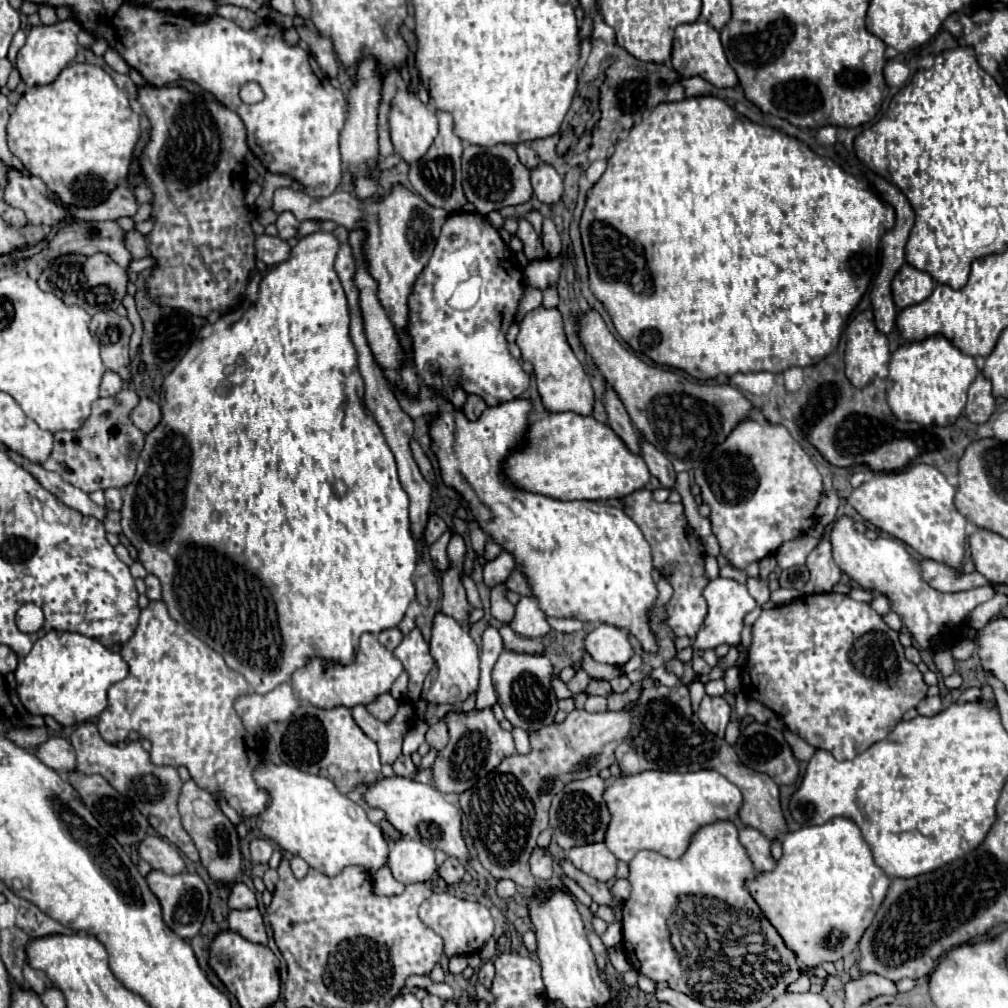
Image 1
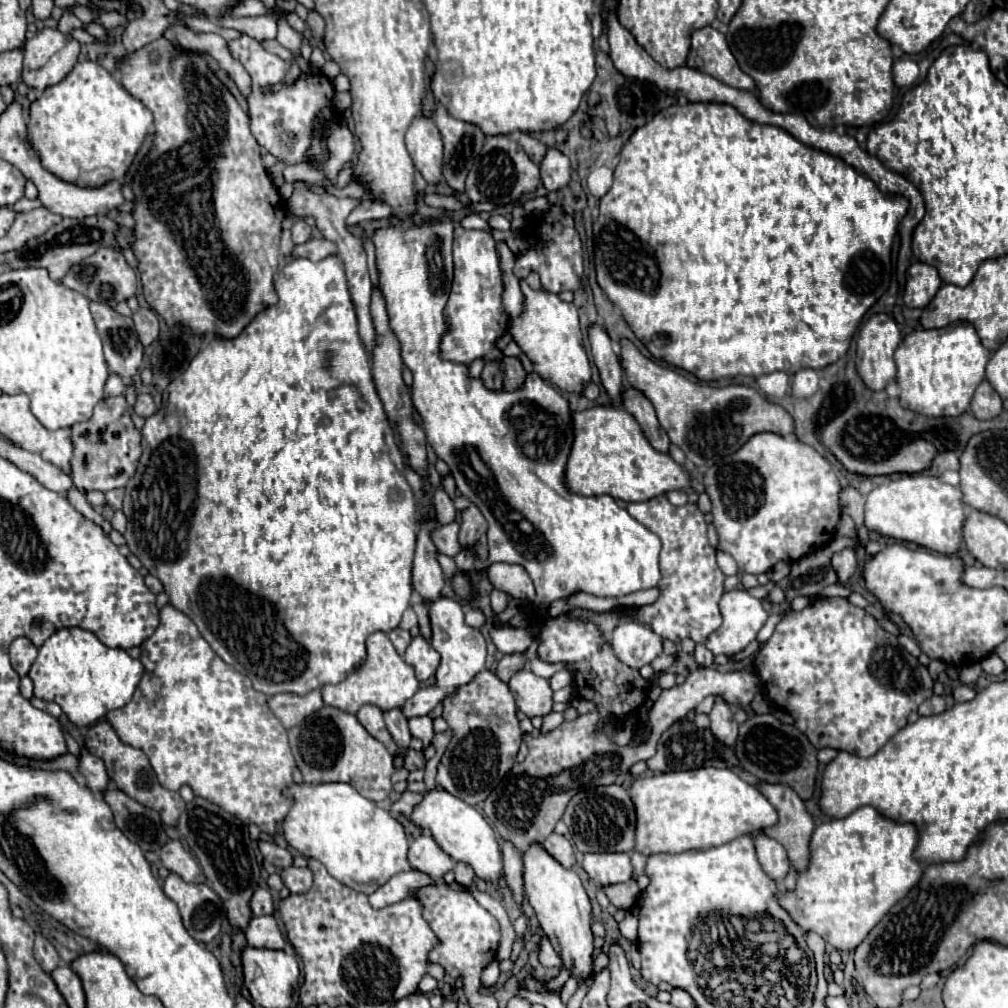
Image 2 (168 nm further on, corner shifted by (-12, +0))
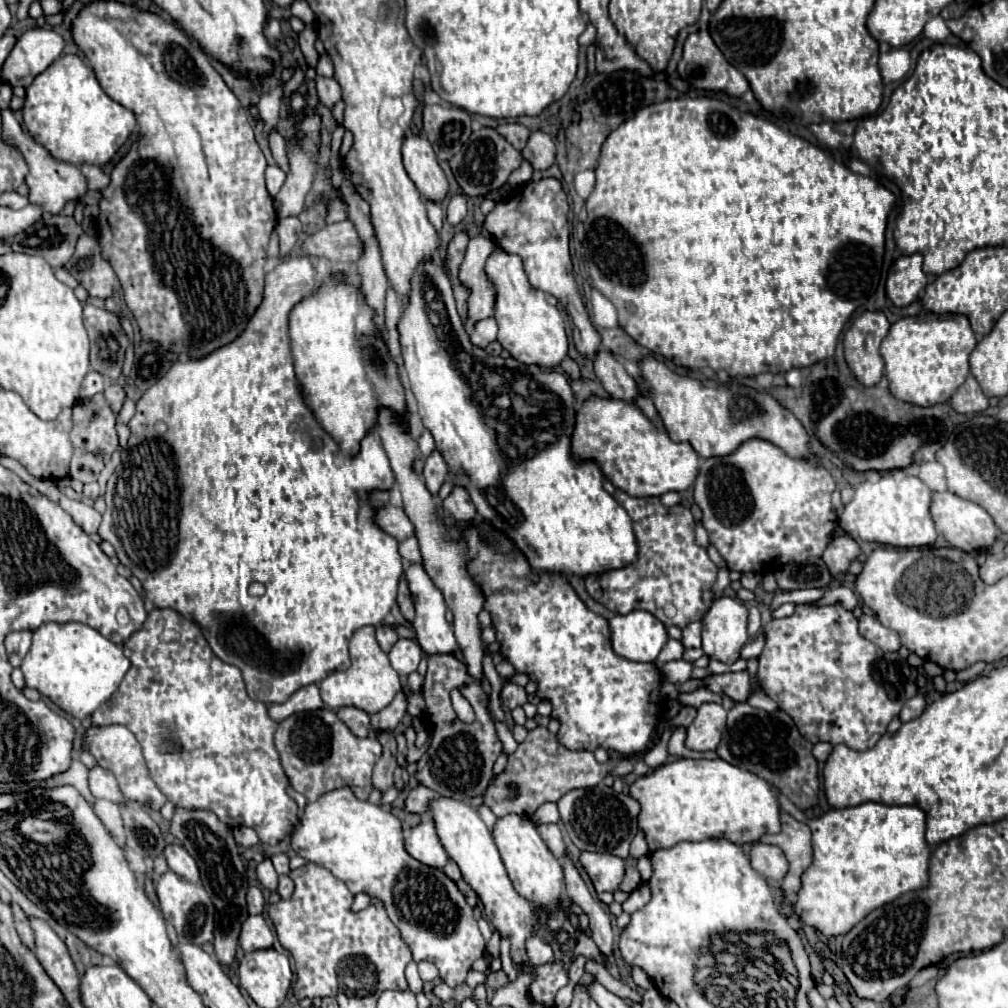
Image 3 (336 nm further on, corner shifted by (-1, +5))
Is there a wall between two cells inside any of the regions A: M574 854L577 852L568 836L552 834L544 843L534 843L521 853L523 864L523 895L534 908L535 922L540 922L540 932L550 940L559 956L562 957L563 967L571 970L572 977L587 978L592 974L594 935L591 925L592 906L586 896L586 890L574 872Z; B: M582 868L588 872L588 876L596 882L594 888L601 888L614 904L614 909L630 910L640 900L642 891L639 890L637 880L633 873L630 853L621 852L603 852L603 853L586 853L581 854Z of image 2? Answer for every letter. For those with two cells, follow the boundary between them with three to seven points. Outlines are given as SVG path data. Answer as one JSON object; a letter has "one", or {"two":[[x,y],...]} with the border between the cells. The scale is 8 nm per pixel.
{"A":{"two":[[542,843],[541,845],[565,867],[573,868]]},"B":{"two":[[634,876],[623,882],[611,883],[600,887]]}}

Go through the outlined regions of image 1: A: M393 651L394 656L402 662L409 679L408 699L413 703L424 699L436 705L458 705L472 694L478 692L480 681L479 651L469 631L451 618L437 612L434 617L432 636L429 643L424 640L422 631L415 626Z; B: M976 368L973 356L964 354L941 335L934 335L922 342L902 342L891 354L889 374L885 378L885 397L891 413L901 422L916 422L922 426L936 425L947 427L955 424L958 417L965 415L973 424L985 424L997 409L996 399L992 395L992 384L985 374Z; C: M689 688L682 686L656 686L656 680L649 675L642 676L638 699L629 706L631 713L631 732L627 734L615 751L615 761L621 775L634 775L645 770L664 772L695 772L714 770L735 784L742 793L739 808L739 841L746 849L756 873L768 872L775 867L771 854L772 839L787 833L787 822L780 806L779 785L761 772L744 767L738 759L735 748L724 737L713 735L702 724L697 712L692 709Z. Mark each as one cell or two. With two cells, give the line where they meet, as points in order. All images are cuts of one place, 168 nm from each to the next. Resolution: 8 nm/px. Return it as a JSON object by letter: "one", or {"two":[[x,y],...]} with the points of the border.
{"A":{"two":[[429,643],[429,652],[434,663],[422,684],[421,698]]},"B":{"two":[[979,373],[971,381],[966,392],[966,400],[962,410],[963,414]]},"C":{"two":[[742,826],[755,827],[770,841]]}}

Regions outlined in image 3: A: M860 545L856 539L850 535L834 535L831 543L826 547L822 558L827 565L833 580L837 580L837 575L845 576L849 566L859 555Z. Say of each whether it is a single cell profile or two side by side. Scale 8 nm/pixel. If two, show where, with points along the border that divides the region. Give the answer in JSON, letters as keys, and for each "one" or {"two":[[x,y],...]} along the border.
{"A":"one"}

